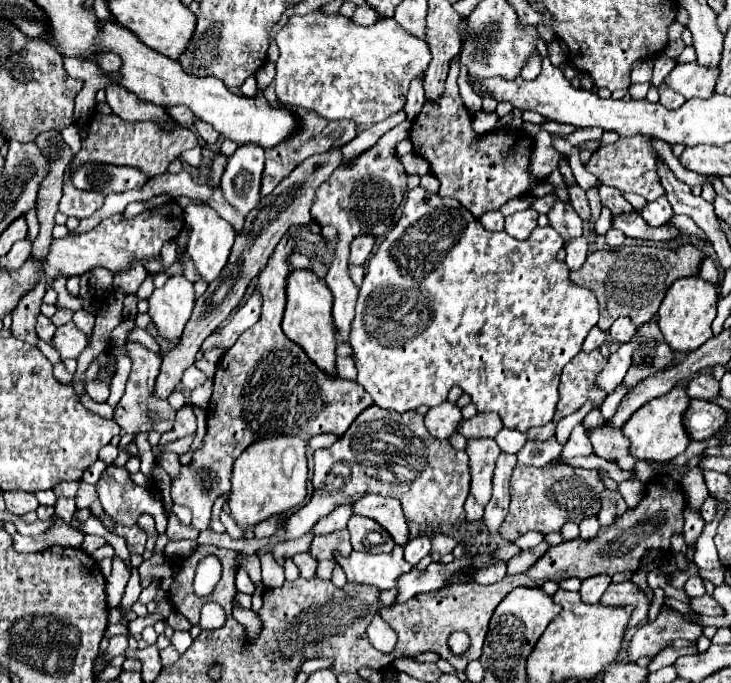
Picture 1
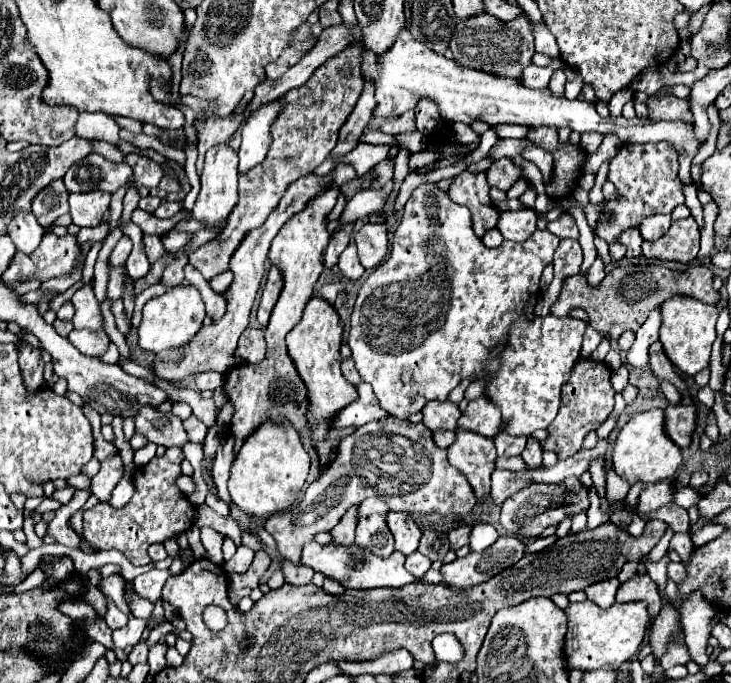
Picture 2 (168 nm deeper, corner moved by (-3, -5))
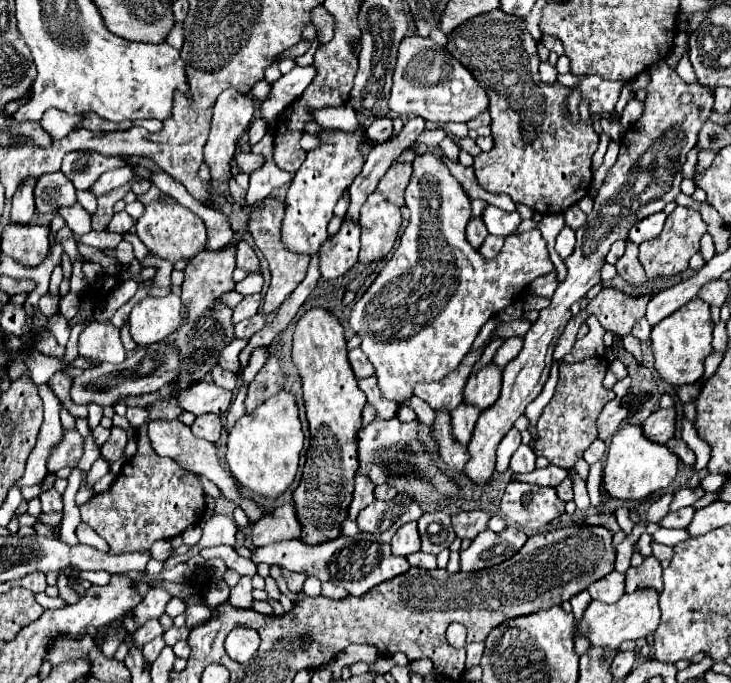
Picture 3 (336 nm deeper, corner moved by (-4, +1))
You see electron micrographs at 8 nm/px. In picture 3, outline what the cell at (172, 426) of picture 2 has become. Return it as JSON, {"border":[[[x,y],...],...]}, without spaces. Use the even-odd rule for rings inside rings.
{"border":[[[169,419],[149,421],[147,433],[149,433],[149,439],[151,439],[153,449],[155,449],[159,455],[163,455],[163,457],[173,457],[173,459],[175,459],[181,467],[185,467],[187,471],[193,471],[193,473],[197,473],[197,475],[205,475],[209,481],[213,481],[213,483],[221,489],[221,493],[223,493],[227,499],[235,501],[235,503],[247,513],[247,517],[251,519],[251,523],[255,523],[255,521],[259,521],[259,517],[263,517],[263,511],[259,509],[257,503],[253,503],[251,499],[243,499],[243,497],[241,497],[241,493],[237,491],[235,479],[227,473],[227,469],[221,467],[221,463],[219,463],[219,459],[217,459],[217,453],[215,453],[215,445],[213,445],[211,441],[207,441],[207,439],[197,439],[197,437],[191,433],[191,429],[189,429],[187,425],[183,425],[179,419],[171,419],[171,421],[169,421]]]}

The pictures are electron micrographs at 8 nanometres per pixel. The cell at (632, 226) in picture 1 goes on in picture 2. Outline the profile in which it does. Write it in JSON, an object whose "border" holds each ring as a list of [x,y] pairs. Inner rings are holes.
{"border":[[[692,217],[672,221],[668,233],[658,241],[644,241],[642,255],[660,261],[680,261],[690,263],[698,255],[700,231]]]}

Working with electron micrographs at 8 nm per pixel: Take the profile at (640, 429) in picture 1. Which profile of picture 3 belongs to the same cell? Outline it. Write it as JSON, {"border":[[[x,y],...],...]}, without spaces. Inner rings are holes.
{"border":[[[625,423],[619,427],[619,431],[613,435],[609,449],[607,449],[607,461],[605,461],[605,491],[611,497],[617,499],[643,499],[649,493],[667,487],[675,475],[677,475],[679,459],[677,455],[661,443],[655,443],[643,435],[641,425],[637,423]]]}

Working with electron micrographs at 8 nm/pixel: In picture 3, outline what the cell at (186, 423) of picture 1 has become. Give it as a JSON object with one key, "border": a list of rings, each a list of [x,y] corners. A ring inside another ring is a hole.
{"border":[[[213,413],[195,417],[195,421],[193,421],[193,425],[191,425],[191,431],[193,431],[197,437],[207,439],[207,441],[211,441],[211,443],[217,443],[217,441],[219,441],[221,429],[223,429],[221,417],[219,417],[219,415],[213,415]]]}

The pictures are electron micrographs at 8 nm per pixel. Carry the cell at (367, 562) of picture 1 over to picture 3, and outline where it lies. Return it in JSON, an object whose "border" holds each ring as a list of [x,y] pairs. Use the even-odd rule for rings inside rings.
{"border":[[[359,533],[355,537],[339,537],[327,543],[317,543],[315,547],[293,539],[293,541],[283,541],[267,547],[259,547],[253,551],[253,563],[267,563],[267,565],[281,565],[289,571],[301,571],[305,575],[315,575],[321,581],[331,581],[333,585],[339,585],[347,589],[349,595],[363,595],[371,587],[389,581],[401,573],[407,573],[411,567],[405,557],[395,557],[391,553],[391,547],[377,541],[375,537],[367,533]]]}

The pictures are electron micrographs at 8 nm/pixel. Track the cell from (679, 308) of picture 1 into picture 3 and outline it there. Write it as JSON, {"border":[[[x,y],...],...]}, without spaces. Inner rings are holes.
{"border":[[[699,297],[691,299],[691,303],[685,303],[683,307],[679,307],[679,311],[671,313],[667,319],[657,323],[651,331],[651,349],[655,355],[655,369],[659,371],[659,375],[671,385],[699,381],[703,377],[705,359],[713,353],[711,333],[713,321],[709,315],[709,305]]]}

